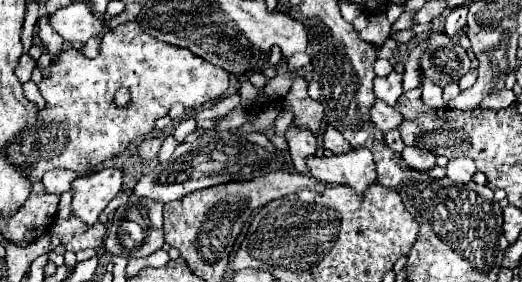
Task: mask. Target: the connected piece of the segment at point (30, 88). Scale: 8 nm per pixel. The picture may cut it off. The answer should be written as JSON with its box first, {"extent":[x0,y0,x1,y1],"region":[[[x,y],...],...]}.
{"extent":[22,81,44,109],"region":[[[28,81],[28,83],[24,83],[22,87],[24,87],[24,93],[26,93],[26,97],[28,97],[32,103],[36,103],[36,105],[42,109],[44,105],[40,105],[40,101],[44,101],[44,97],[40,97],[40,91],[38,91],[36,83],[34,83],[34,81]]]}

